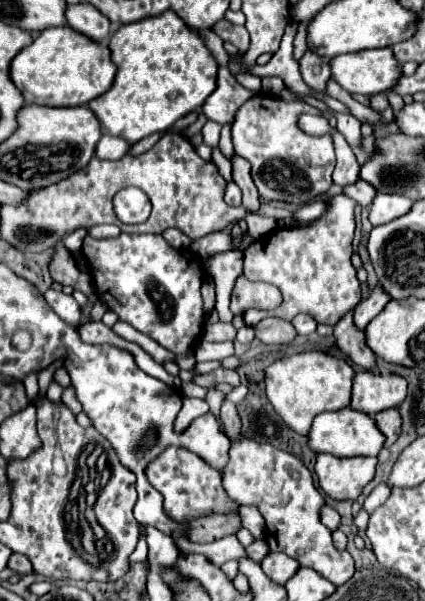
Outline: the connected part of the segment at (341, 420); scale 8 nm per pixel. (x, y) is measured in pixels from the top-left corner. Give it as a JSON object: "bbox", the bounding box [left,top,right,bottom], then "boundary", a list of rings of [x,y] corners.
{"bbox":[309,407,385,457],"boundary":[[[351,407],[333,413],[321,413],[313,419],[313,427],[309,431],[309,447],[315,453],[331,453],[335,457],[357,457],[357,455],[377,455],[383,449],[385,437],[379,433],[377,423],[371,415],[357,413]]]}

